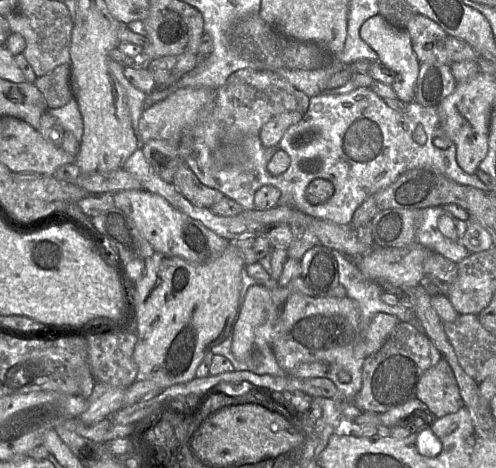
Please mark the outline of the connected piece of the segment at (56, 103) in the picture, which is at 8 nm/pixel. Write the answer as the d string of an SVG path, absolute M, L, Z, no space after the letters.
M64 64L33 82L43 94L48 109L60 108L73 98L70 76L70 64Z

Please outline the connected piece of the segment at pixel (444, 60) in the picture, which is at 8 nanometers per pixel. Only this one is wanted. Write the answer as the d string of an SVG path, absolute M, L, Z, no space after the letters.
M419 13L412 15L405 31L409 34L413 51L421 63L450 66L457 62L457 52L466 43L448 35L438 23Z

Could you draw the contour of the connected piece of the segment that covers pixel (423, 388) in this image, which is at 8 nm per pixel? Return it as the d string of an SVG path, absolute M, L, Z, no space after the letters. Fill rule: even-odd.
M441 359L420 376L416 397L427 405L428 410L436 418L452 414L464 405L454 373L445 359Z

